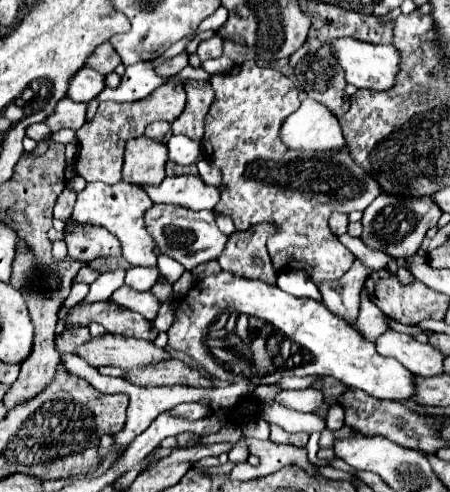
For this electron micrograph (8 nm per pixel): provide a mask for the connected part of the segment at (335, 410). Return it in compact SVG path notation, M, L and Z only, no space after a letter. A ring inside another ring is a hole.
M331 405L328 407L327 415L325 417L326 427L331 431L341 429L345 423L345 411L340 405Z

